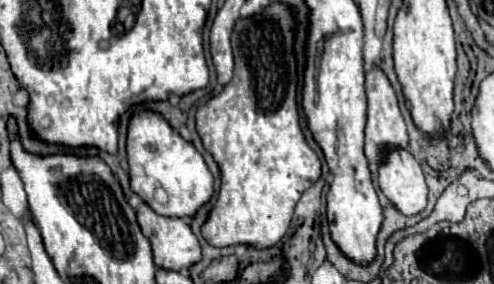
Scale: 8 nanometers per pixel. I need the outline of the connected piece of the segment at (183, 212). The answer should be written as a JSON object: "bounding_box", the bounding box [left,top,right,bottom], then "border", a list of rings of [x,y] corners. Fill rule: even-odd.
{"bounding_box":[126,114,214,218],"border":[[[134,114],[128,126],[126,148],[130,164],[130,186],[156,214],[168,218],[192,218],[214,196],[214,176],[210,174],[202,154],[176,130],[172,130],[160,114]],[[160,188],[166,192],[166,202],[156,200],[156,192]]]}

